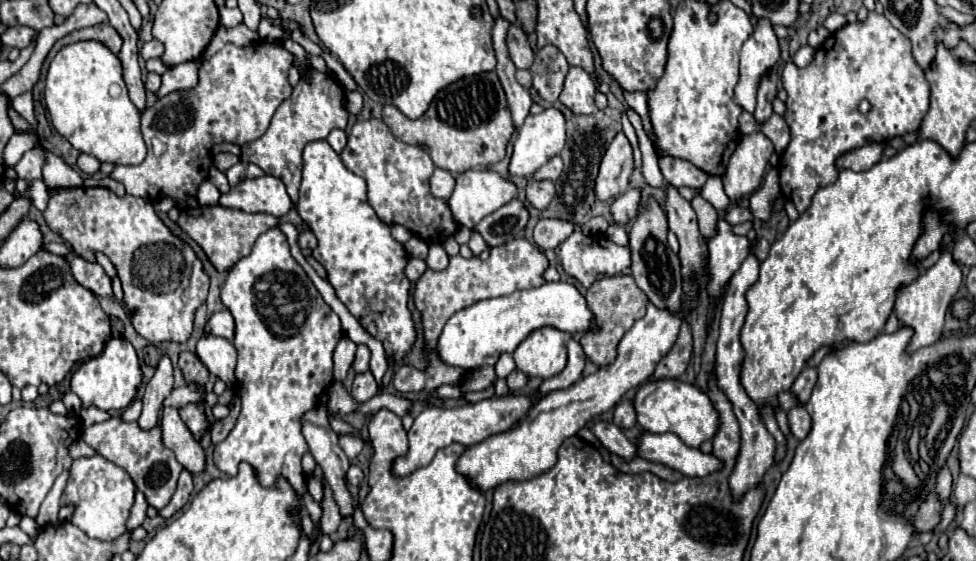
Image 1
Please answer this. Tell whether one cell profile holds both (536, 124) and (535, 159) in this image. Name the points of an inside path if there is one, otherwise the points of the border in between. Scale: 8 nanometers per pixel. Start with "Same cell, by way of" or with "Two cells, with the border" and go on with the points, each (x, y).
Same cell, by way of (540, 141)

